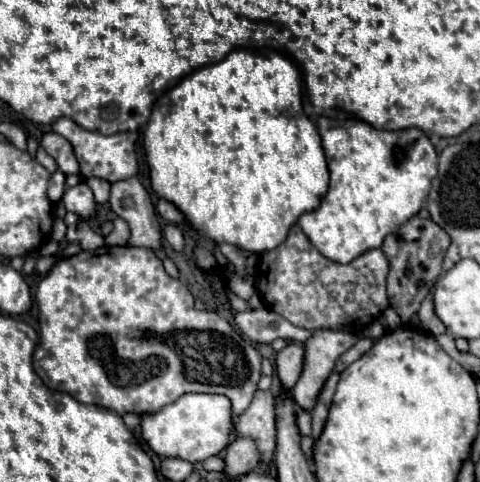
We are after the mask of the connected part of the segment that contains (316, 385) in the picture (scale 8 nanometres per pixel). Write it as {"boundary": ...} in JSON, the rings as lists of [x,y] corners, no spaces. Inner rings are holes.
{"boundary":[[[319,329],[305,343],[305,367],[297,385],[293,387],[295,403],[303,411],[311,411],[317,403],[317,393],[321,393],[325,381],[335,369],[335,361],[357,341],[355,335],[345,331]]]}

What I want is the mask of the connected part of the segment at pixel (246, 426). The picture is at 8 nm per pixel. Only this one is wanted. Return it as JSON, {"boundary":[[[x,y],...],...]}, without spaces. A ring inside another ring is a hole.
{"boundary":[[[257,391],[249,409],[235,423],[239,437],[257,441],[261,461],[271,461],[275,449],[275,399],[271,391]]]}

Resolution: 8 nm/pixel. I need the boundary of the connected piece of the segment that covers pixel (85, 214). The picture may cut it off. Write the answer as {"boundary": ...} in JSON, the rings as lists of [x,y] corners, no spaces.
{"boundary":[[[87,183],[67,187],[63,193],[63,203],[65,203],[67,211],[73,211],[81,219],[87,219],[87,221],[97,213],[97,201]]]}

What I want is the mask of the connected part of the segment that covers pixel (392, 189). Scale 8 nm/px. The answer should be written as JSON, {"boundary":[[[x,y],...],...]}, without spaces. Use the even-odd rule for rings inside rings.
{"boundary":[[[321,117],[317,121],[317,127],[323,139],[323,151],[331,173],[331,183],[327,195],[321,199],[319,209],[301,215],[299,227],[323,257],[335,263],[349,263],[361,253],[381,247],[387,235],[397,233],[397,229],[405,221],[421,211],[423,201],[429,195],[431,181],[437,175],[437,153],[429,137],[419,129],[379,131],[361,119],[339,121],[329,117]]]}

